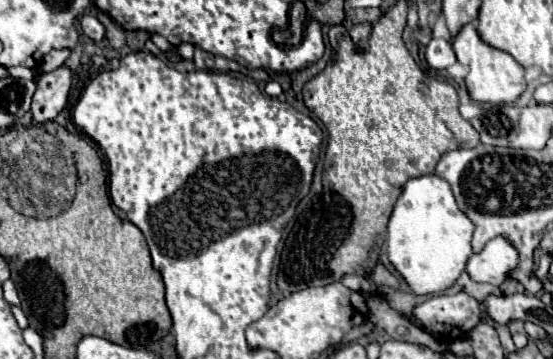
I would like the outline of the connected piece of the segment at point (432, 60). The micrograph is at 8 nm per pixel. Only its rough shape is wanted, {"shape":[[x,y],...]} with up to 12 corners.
{"shape":[[433,38],[425,58],[435,70],[457,62],[451,42]]}

